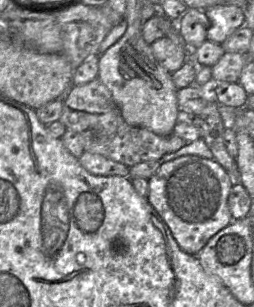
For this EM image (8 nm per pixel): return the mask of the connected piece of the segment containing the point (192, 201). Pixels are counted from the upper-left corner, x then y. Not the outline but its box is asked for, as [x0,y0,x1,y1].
[148,156,235,256]

